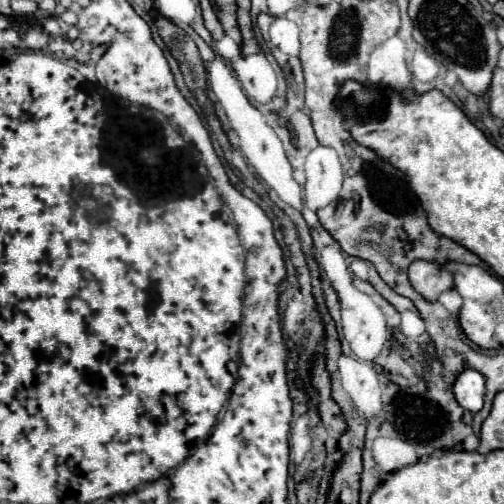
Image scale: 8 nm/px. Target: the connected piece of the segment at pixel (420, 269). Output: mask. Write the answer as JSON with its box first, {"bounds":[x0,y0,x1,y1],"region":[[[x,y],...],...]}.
{"bounds":[409,260,453,300],"region":[[[415,260],[409,266],[409,280],[413,288],[427,300],[437,300],[443,290],[453,286],[453,274],[441,270],[441,264],[431,260]]]}

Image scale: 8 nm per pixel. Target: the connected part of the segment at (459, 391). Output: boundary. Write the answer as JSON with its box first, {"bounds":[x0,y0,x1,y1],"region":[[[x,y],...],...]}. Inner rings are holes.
{"bounds":[453,370,485,412],"region":[[[463,370],[455,384],[453,384],[453,392],[457,402],[467,408],[469,412],[479,412],[483,408],[483,400],[485,400],[485,378],[481,372],[477,370]]]}

